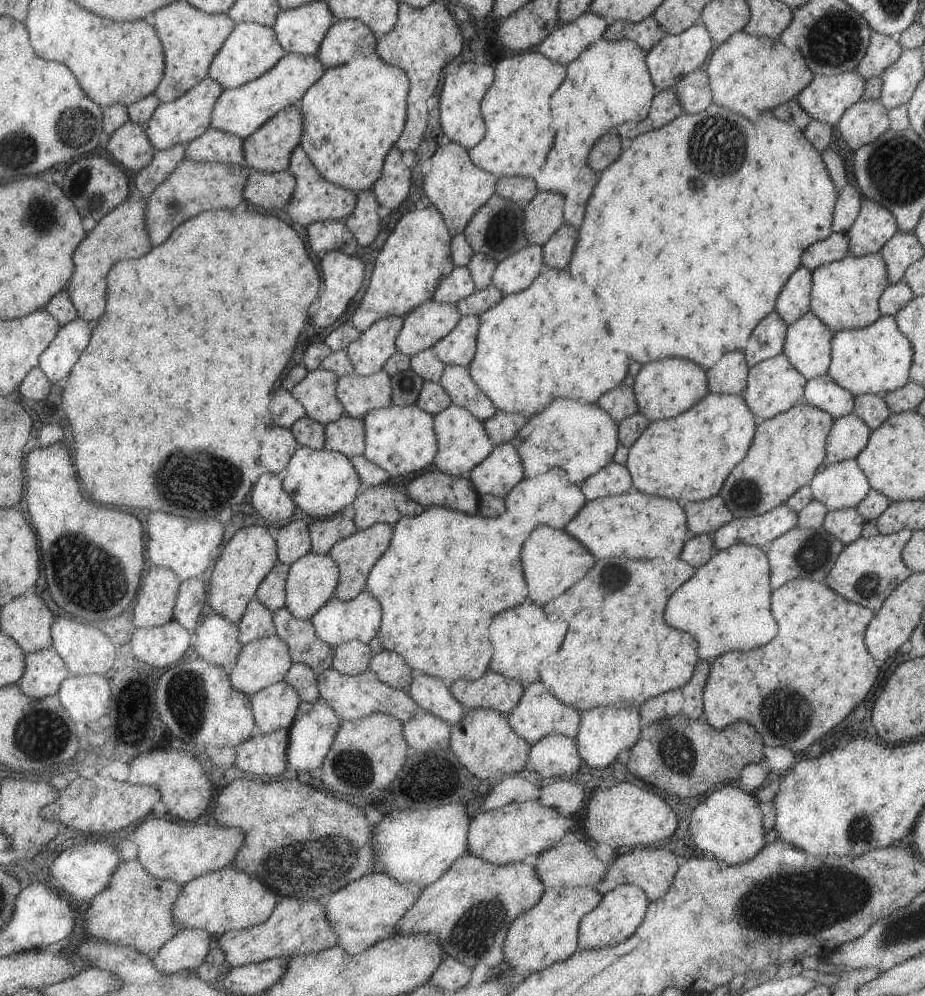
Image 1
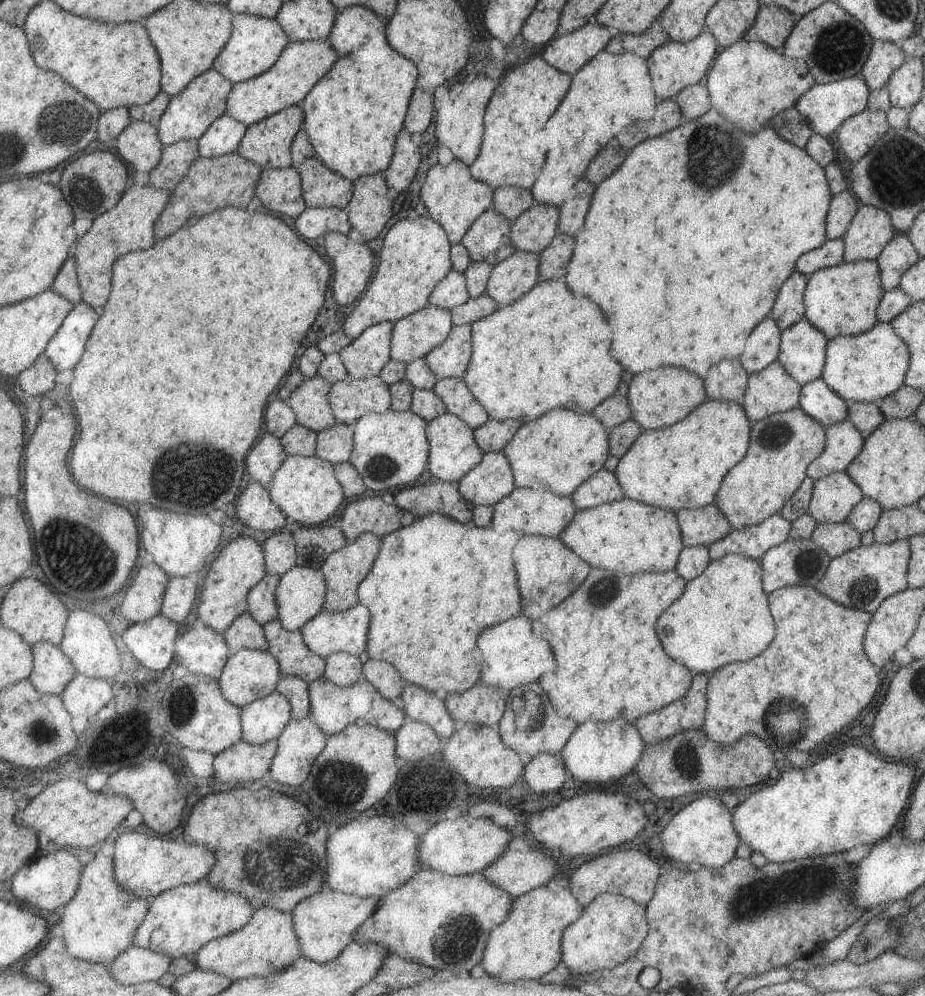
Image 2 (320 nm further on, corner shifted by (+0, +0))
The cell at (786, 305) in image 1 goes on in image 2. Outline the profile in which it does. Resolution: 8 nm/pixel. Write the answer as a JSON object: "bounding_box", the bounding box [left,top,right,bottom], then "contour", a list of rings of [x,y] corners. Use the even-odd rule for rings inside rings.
{"bounding_box":[771,271,808,332],"contour":[[[794,271],[779,288],[771,310],[771,318],[780,332],[804,318],[803,294],[807,280],[808,276]]]}

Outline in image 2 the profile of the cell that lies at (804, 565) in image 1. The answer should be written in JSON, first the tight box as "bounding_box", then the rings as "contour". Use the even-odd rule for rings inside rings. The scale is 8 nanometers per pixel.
{"bounding_box":[760,540,829,594],"contour":[[[788,540],[768,549],[760,559],[763,570],[762,588],[765,594],[782,588],[783,586],[813,587],[825,574],[829,566],[829,556],[817,546],[813,540]]]}

